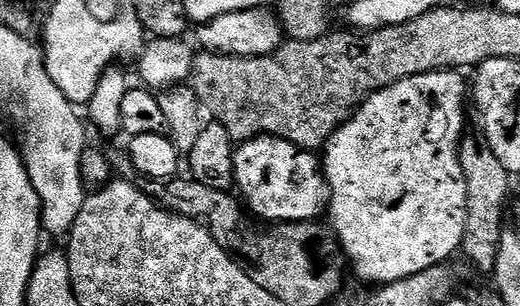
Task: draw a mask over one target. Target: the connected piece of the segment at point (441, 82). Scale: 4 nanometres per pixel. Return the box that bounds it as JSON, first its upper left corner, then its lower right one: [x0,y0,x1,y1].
[321,69,469,287]

